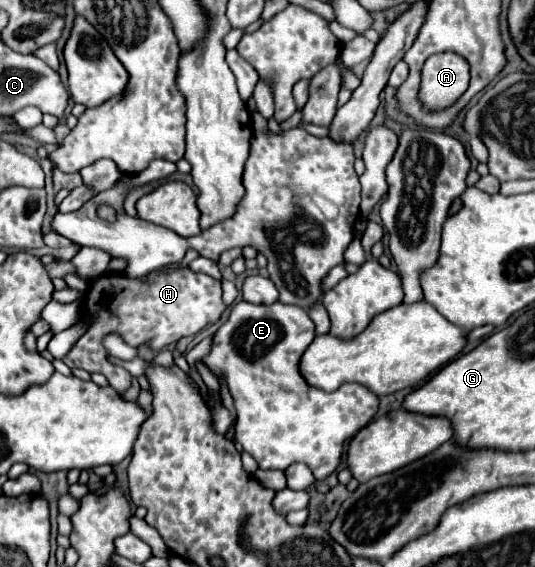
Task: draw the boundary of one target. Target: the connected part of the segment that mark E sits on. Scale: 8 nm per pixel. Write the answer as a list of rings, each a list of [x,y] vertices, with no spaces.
[[[241,300],[233,304],[229,318],[215,332],[213,348],[203,362],[217,374],[217,378],[225,374],[237,410],[235,442],[239,442],[243,450],[257,460],[259,468],[287,470],[291,464],[303,462],[311,468],[315,478],[323,480],[339,466],[345,442],[353,438],[365,424],[369,424],[371,416],[377,412],[379,400],[359,384],[343,384],[335,392],[323,392],[307,386],[297,370],[297,362],[313,338],[315,324],[299,306],[285,306],[283,302],[251,304]]]

